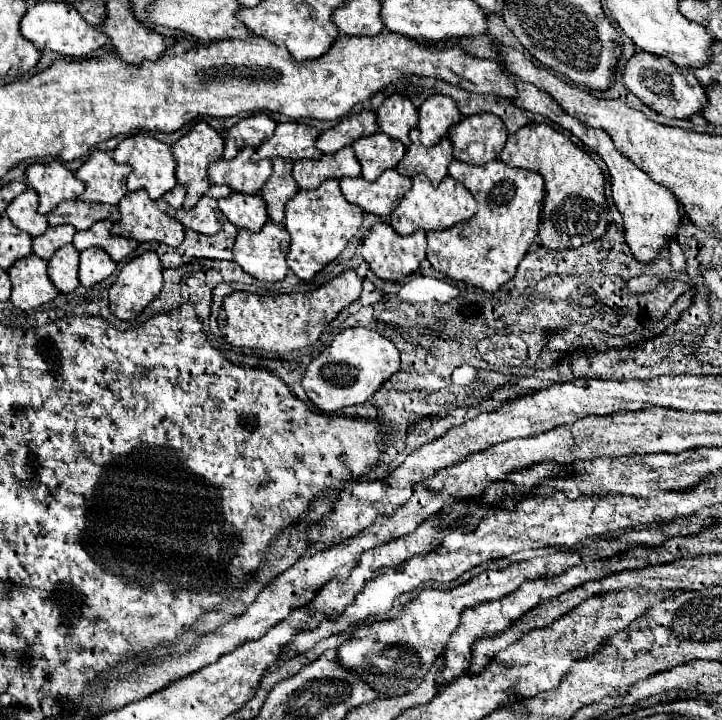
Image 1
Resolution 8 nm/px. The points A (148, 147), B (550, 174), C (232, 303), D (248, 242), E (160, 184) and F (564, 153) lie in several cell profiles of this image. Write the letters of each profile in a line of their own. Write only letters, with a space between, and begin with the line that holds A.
A E
B F
C
D

